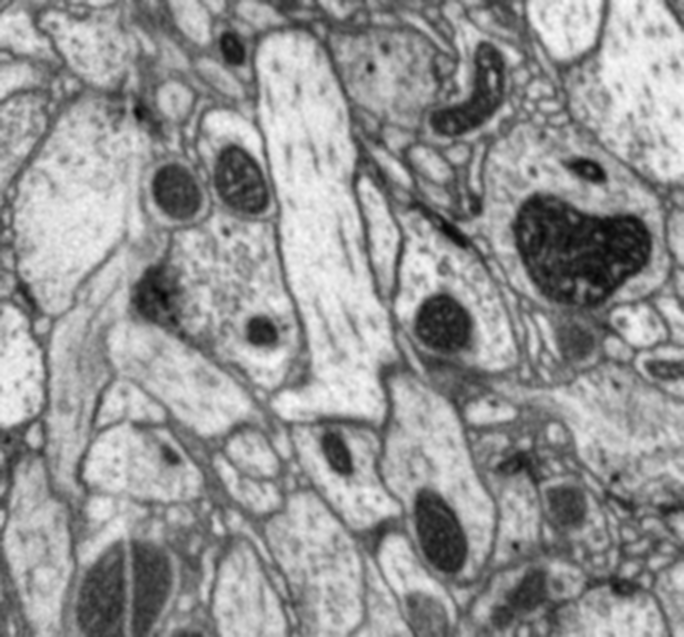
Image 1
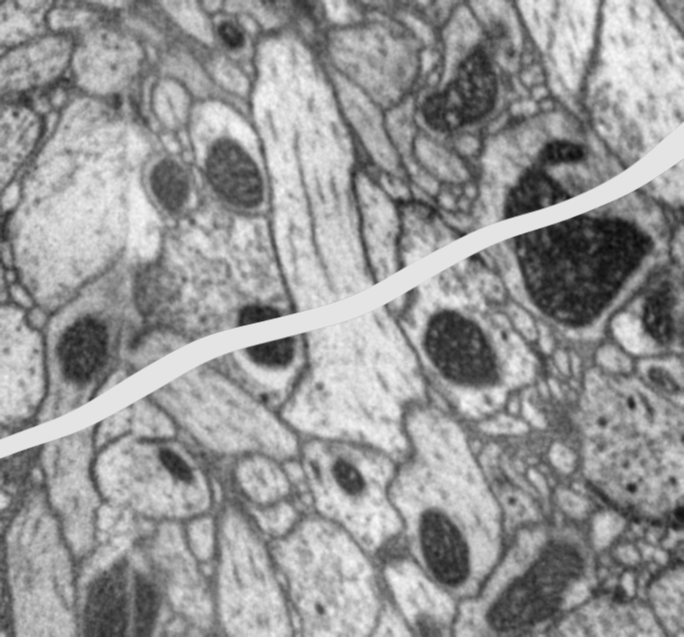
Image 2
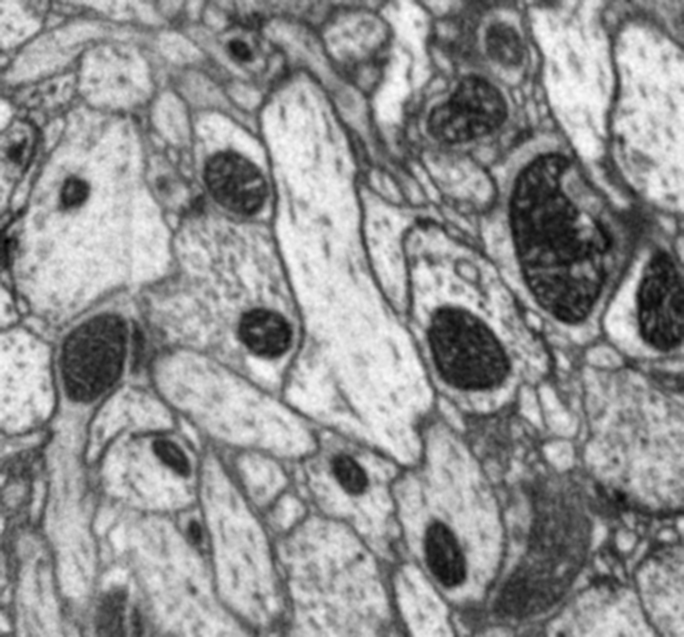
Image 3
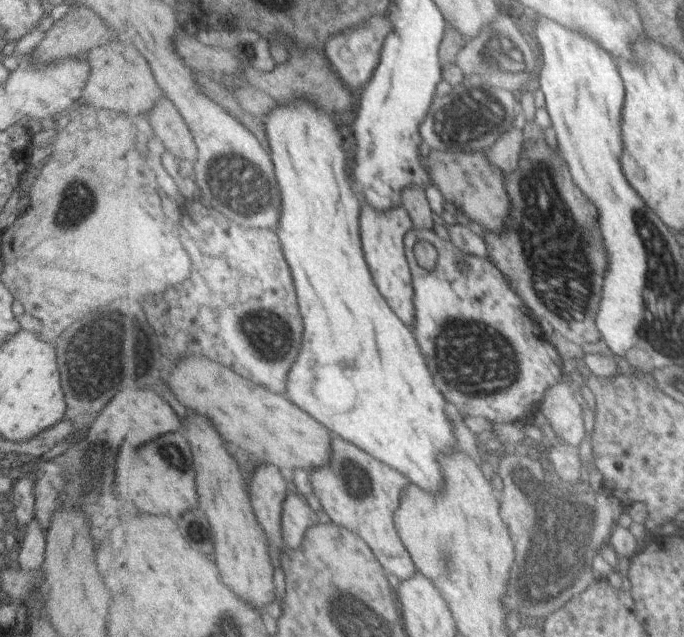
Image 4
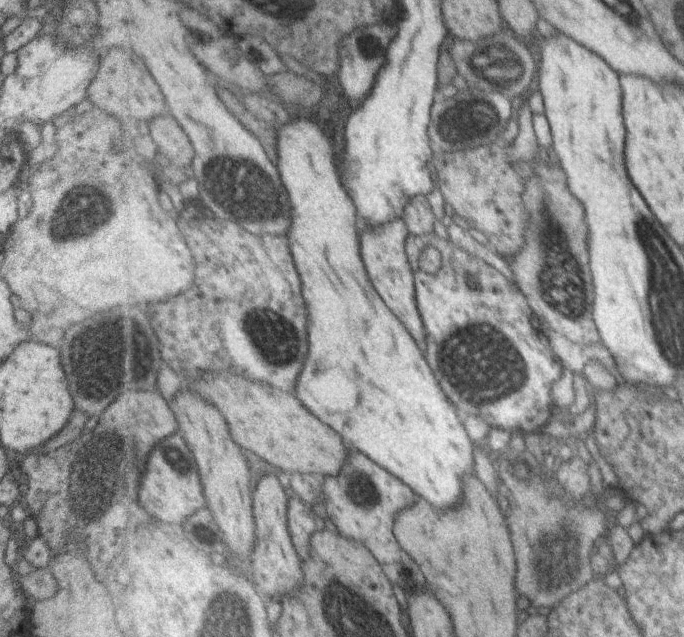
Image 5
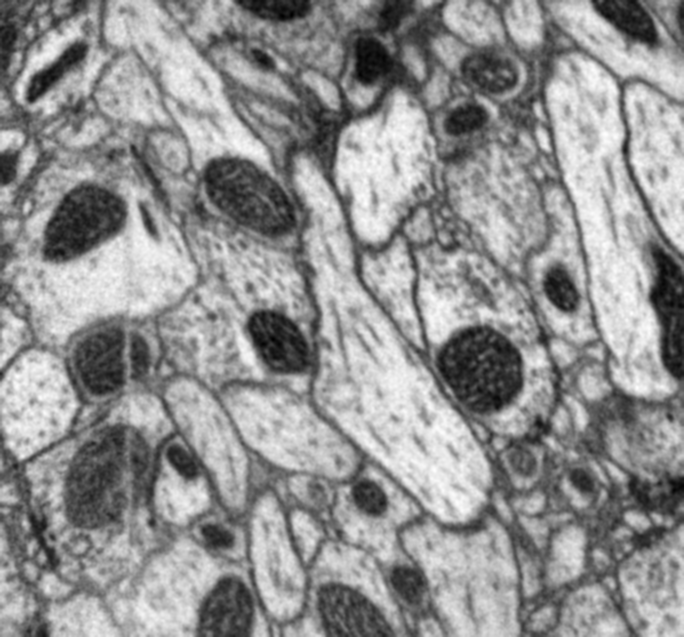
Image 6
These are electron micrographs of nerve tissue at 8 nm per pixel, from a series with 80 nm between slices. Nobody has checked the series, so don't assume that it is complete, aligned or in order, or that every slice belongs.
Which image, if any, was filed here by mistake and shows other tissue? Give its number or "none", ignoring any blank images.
none

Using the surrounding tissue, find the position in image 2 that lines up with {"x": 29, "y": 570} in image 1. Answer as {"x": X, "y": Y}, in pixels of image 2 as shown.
{"x": 30, "y": 572}

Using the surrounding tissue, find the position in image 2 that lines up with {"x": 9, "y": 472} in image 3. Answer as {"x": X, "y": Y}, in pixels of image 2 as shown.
{"x": 12, "y": 478}

